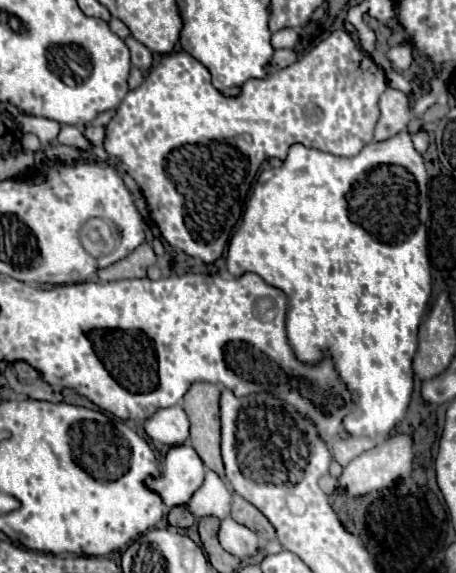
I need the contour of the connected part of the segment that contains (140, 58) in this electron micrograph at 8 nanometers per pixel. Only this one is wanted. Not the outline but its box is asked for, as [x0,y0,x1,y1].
[126,37,152,71]

